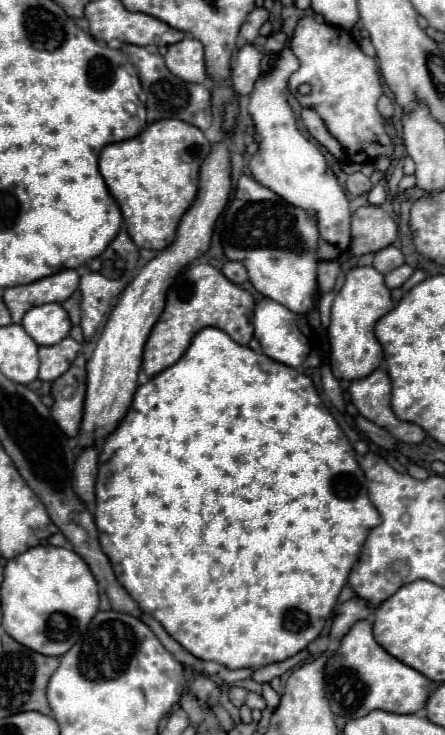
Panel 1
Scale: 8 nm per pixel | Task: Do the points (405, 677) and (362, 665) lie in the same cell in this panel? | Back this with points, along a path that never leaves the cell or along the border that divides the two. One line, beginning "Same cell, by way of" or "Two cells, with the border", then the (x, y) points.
Same cell, by way of (407, 674)

